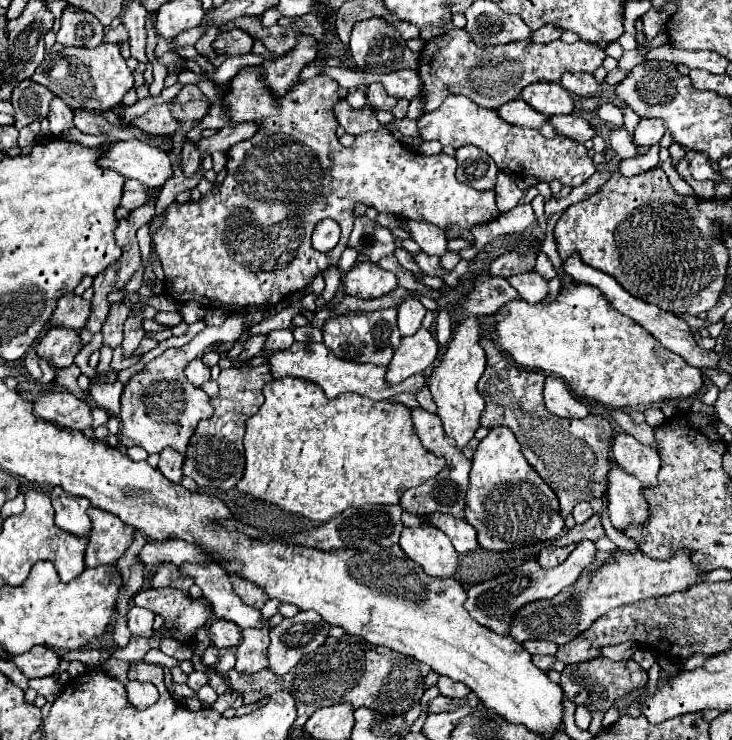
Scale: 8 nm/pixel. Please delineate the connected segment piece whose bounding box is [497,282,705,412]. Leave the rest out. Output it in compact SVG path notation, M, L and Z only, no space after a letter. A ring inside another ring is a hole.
M571 282L567 288L561 288L559 298L549 306L541 302L529 304L525 300L507 302L497 312L497 336L499 346L509 352L517 364L529 370L545 370L559 376L577 398L595 400L613 410L631 412L635 408L647 408L667 400L689 400L705 390L701 370L691 368L681 356L673 354L659 340L655 340L655 336L651 336L643 326L611 308L611 302L603 298L603 292L589 284Z

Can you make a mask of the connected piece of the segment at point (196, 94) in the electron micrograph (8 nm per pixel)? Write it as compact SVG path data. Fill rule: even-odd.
M183 86L183 90L171 102L191 102L195 98L203 98L203 102L207 102L207 96L197 86Z

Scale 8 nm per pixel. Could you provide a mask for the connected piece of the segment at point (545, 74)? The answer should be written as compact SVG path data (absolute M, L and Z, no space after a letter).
M453 28L443 36L431 40L421 50L419 76L423 82L425 108L423 112L435 110L451 94L463 94L483 108L499 108L505 102L519 98L521 90L533 82L559 82L565 72L595 72L605 60L605 48L591 42L565 44L555 40L551 44L527 44L509 42L501 46L479 48L471 42L465 30Z

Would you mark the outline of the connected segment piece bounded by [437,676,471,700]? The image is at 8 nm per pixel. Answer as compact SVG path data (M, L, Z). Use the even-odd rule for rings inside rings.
M441 676L439 678L439 682L437 682L437 686L439 686L439 690L441 690L441 694L443 696L447 696L447 698L465 698L471 690L465 686L465 684L461 684L461 682L453 682L451 678L447 678L447 676Z

